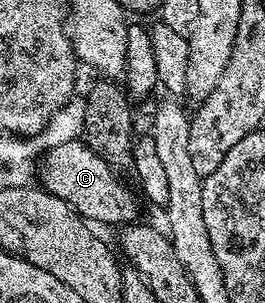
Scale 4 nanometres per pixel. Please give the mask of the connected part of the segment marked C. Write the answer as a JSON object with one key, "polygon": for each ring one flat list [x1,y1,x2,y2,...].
{"polygon":[[84,139,63,142,48,149,42,156,45,157,41,160,40,187,46,192,55,194,55,198,66,200,79,213,82,220,86,222,98,220,101,224,124,226,134,223,140,217,137,215,141,212,142,201,138,193,125,188,124,182,117,177,118,169,91,150]]}

